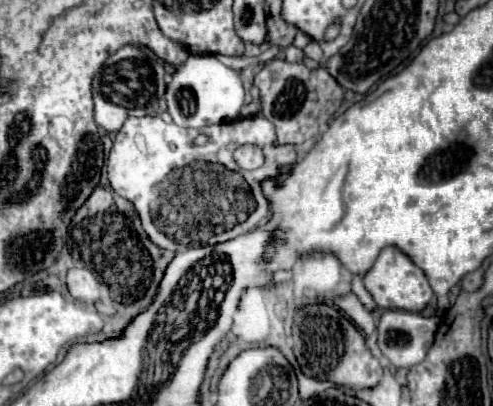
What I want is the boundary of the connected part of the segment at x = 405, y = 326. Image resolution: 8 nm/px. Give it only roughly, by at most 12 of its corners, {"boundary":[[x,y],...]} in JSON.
{"boundary":[[383,312],[379,348],[397,368],[425,360],[439,318]]}

